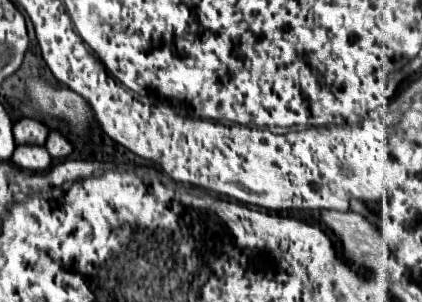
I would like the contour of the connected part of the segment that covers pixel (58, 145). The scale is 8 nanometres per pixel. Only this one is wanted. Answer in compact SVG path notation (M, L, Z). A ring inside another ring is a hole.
M52 130L50 136L48 136L48 140L46 140L46 150L50 152L52 158L60 160L60 158L66 158L72 152L72 144L58 130Z

